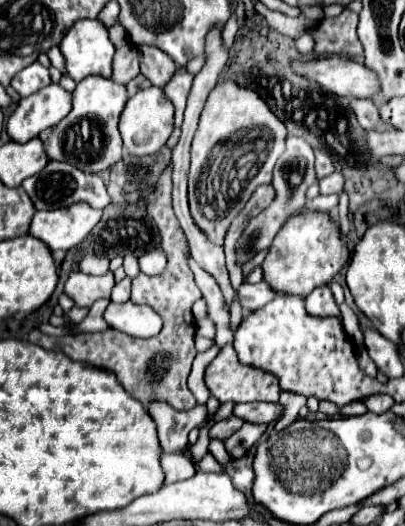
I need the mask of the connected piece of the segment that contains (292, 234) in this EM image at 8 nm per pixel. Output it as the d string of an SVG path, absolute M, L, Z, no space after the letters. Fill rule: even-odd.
M303 211L285 221L261 267L265 281L275 291L307 297L315 287L327 285L343 269L349 257L349 247L345 245L333 217L323 211Z

